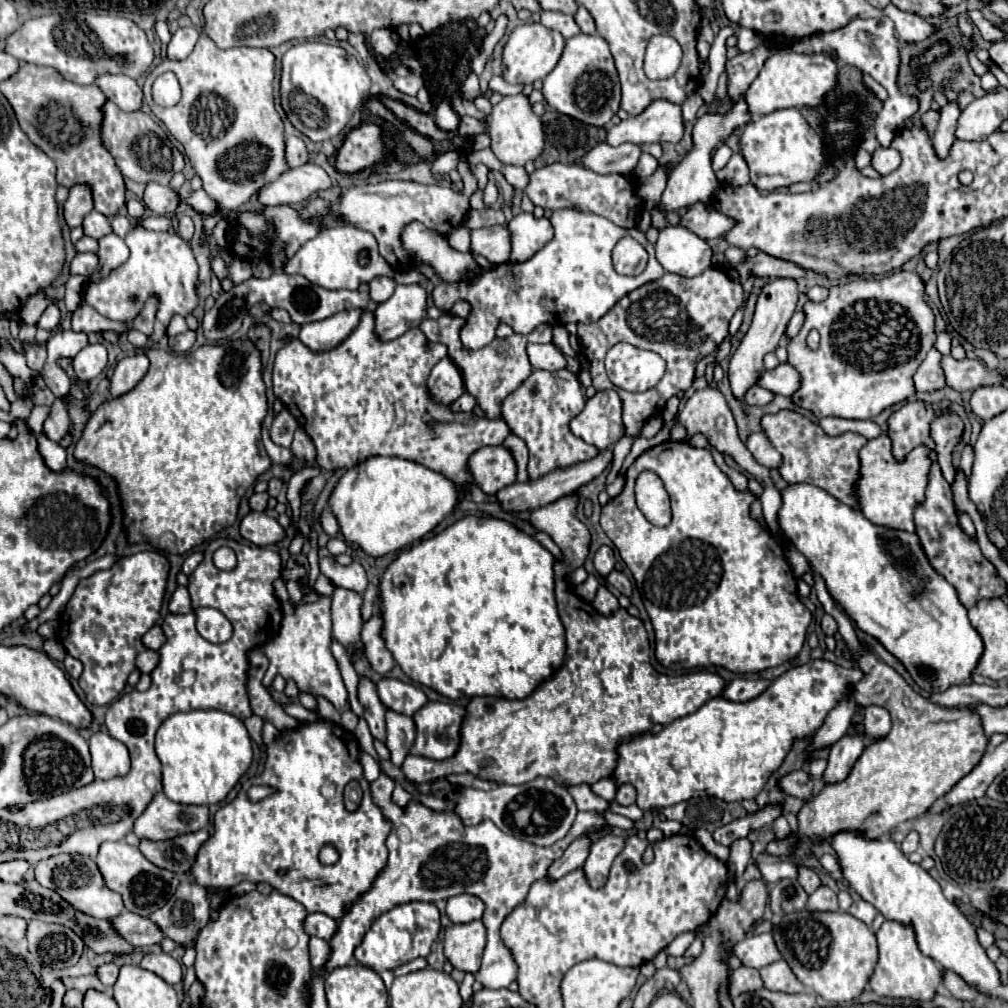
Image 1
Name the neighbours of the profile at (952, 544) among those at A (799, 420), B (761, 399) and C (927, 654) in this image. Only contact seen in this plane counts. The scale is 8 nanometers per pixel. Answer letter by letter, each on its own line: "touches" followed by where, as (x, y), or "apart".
A: apart
B: apart
C: touches (940, 573)

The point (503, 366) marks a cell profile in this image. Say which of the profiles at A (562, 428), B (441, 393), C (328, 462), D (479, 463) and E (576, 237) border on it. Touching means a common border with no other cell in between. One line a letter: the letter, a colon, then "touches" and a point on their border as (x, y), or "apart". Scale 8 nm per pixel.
A: touches (513, 391)
B: touches (460, 369)
C: touches (444, 345)
D: apart
E: touches (463, 343)

